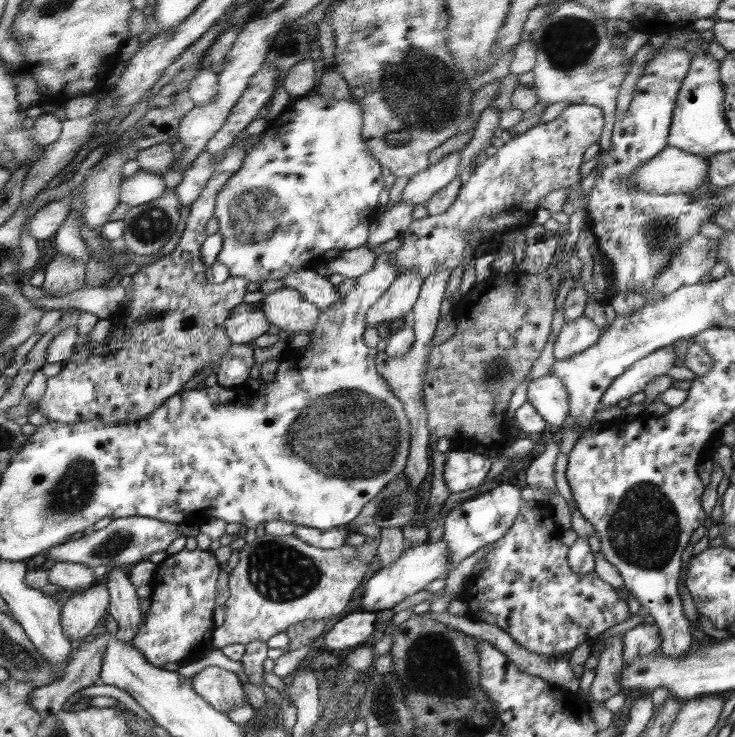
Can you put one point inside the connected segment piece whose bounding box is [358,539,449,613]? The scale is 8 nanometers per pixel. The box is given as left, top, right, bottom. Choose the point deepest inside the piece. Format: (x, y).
(418, 567)

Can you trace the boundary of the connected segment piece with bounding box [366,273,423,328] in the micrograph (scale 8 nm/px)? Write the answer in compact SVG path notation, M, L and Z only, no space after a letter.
M402 275L388 287L382 298L367 312L370 328L384 328L396 318L410 315L421 291L423 278L420 275Z

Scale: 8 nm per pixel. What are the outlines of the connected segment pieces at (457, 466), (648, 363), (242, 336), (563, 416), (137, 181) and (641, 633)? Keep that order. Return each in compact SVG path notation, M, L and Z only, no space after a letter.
M453 447L447 452L444 480L451 493L476 488L484 482L494 462L492 452L476 453L474 448L465 450Z
M674 345L660 348L652 355L632 364L630 370L626 370L616 379L611 387L603 394L602 406L609 408L618 404L623 398L630 398L638 392L643 392L646 385L652 379L668 374L668 370L676 364L677 356L674 352Z
M260 302L244 303L234 308L225 327L233 344L246 344L266 333L269 324Z
M544 376L528 386L527 399L544 417L547 424L561 428L569 415L569 396L556 376Z
M141 171L140 173L126 177L120 191L120 203L132 206L144 204L150 200L156 200L167 190L162 175Z
M640 624L624 634L624 663L632 663L646 657L660 648L663 636L658 625Z

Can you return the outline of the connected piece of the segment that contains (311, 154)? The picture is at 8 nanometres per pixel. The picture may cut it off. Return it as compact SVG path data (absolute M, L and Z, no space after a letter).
M318 92L290 102L278 117L267 123L265 131L261 134L260 142L256 148L248 150L243 167L228 180L227 186L219 192L215 204L214 215L218 218L218 234L222 237L222 249L217 260L228 267L229 276L240 276L248 282L257 282L258 284L261 284L263 280L283 280L292 271L296 272L303 268L310 269L310 266L314 266L312 262L320 254L324 254L332 248L352 251L366 245L368 226L377 220L376 208L378 208L378 198L382 198L380 192L384 188L385 178L382 178L380 164L366 147L366 142L361 136L362 128L363 108L360 102L353 98L328 101L328 98L322 97Z

